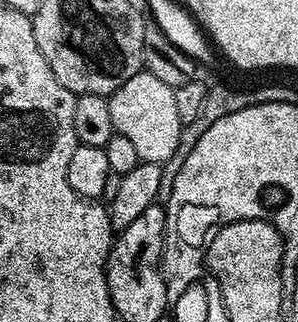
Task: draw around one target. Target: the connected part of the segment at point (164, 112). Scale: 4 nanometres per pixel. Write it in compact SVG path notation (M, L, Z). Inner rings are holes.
M143 69L136 72L132 77L128 77L128 81L124 81L124 85L112 92L108 98L112 109L114 130L117 134L128 137L128 141L132 141L132 145L136 145L139 160L144 163L160 164L169 161L172 155L176 153L183 126L180 121L180 112L176 110L174 88L164 85L164 81L159 81L158 78L152 77L152 73Z

